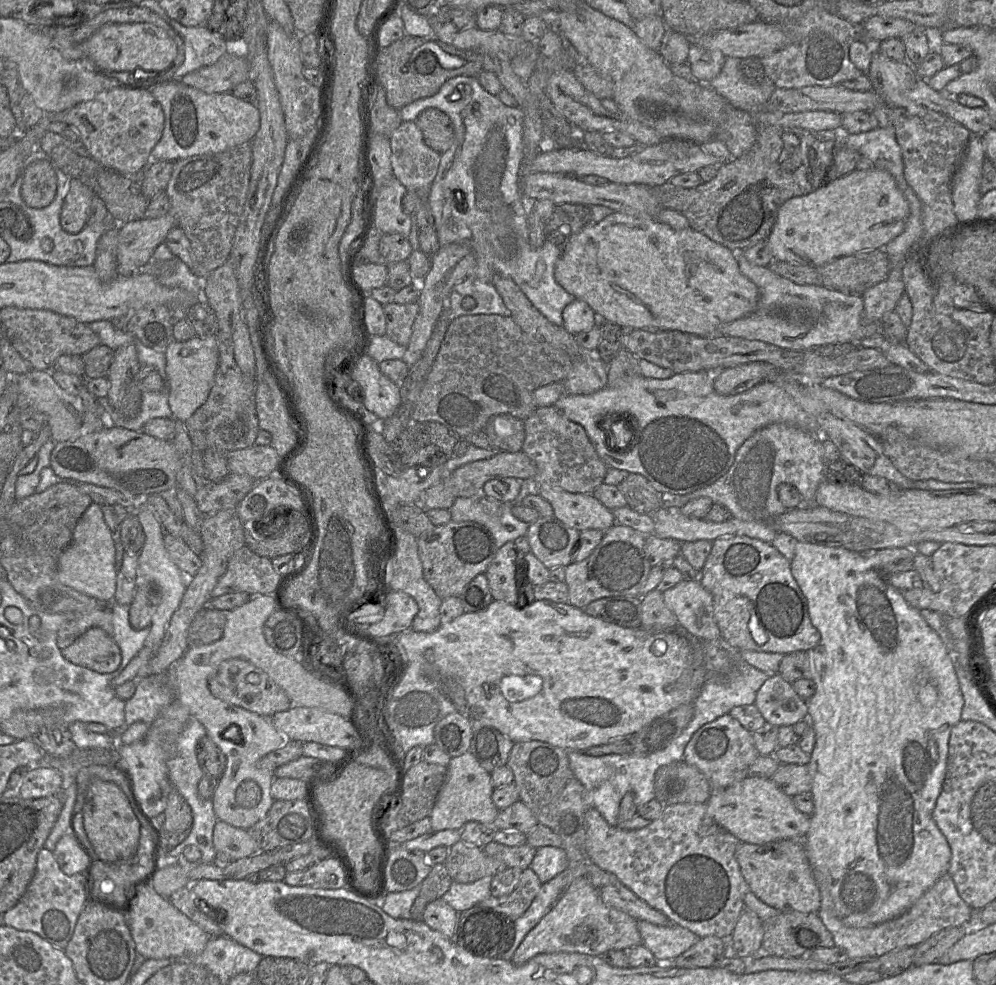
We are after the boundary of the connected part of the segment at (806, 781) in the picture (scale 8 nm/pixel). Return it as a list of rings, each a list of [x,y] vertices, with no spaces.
[[[780,763],[771,779],[785,794],[791,797],[808,793],[812,788],[812,777],[808,765]]]

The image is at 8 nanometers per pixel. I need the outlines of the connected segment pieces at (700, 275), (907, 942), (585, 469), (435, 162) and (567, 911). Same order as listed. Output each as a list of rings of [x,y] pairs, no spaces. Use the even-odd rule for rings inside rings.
[[[613,212],[600,222],[589,223],[575,234],[562,248],[562,254],[555,265],[554,278],[569,294],[586,302],[598,316],[600,322],[616,324],[624,330],[681,331],[700,337],[712,337],[718,334],[722,325],[752,314],[759,300],[758,287],[740,272],[736,253],[732,250],[690,227],[675,230],[658,218],[621,212]]]
[[[948,871],[900,916],[867,928],[854,928],[843,924],[834,914],[829,893],[828,878],[821,873],[818,881],[821,906],[818,915],[833,936],[834,946],[845,951],[847,958],[874,957],[903,947],[916,947],[933,934],[949,927],[963,927],[971,918],[973,909],[960,897]]]
[[[554,406],[537,408],[525,420],[524,452],[536,465],[534,480],[539,487],[562,489],[571,493],[592,494],[600,486],[608,466],[598,456],[585,429],[560,414]]]
[[[403,121],[389,137],[391,147],[391,166],[395,178],[420,197],[415,210],[415,224],[419,230],[434,229],[434,217],[428,205],[428,195],[440,165],[441,154],[424,142],[423,135],[414,121]]]
[[[585,877],[575,879],[562,893],[550,911],[528,932],[514,952],[511,962],[521,966],[538,954],[580,953],[601,956],[610,950],[629,949],[641,944],[637,920],[606,905]]]

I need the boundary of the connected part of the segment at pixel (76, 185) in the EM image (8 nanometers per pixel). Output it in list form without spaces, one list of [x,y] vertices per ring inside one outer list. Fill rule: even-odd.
[[[70,178],[69,190],[60,214],[60,224],[64,231],[77,234],[85,228],[94,195],[94,190],[86,182]]]

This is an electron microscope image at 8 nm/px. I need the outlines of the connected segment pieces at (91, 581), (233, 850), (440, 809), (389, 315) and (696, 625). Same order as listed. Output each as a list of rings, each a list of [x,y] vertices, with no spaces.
[[[91,502],[75,526],[70,545],[58,559],[58,578],[62,584],[89,597],[113,601],[116,577],[112,533],[104,521],[101,506]]]
[[[217,820],[213,832],[216,852],[223,852],[233,860],[251,857],[261,851],[256,840],[245,829],[233,827]]]
[[[470,751],[451,758],[444,782],[429,816],[432,831],[460,830],[469,821],[492,825],[500,811],[492,801],[493,790],[491,773],[480,765]]]
[[[392,302],[384,305],[383,311],[386,319],[386,335],[395,343],[407,347],[419,312],[418,303]]]
[[[682,580],[663,592],[666,606],[674,613],[678,626],[686,638],[692,636],[701,642],[722,639],[714,617],[713,597],[696,580]]]

